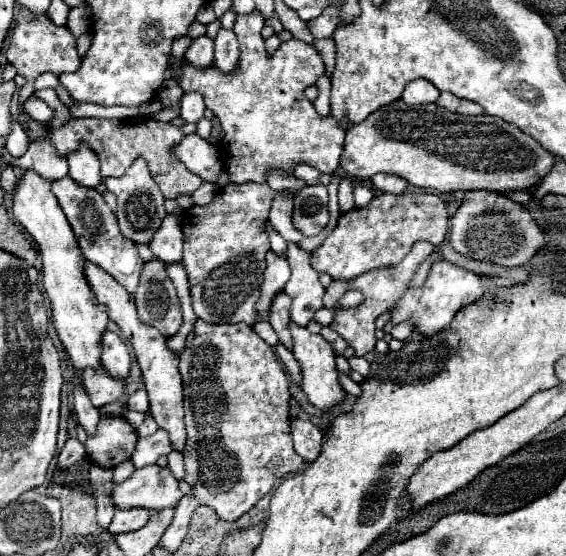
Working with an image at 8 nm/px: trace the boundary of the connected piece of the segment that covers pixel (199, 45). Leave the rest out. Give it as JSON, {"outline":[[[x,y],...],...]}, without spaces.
{"outline":[[[205,35],[193,39],[193,43],[189,45],[189,49],[185,53],[185,59],[199,67],[211,65],[213,63],[213,39],[209,39]]]}

